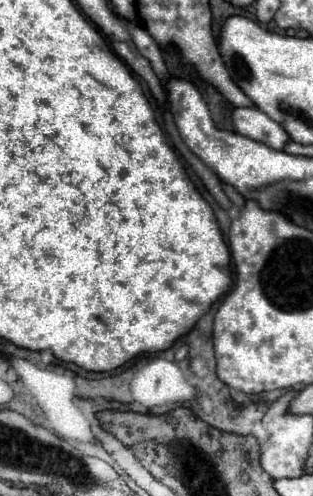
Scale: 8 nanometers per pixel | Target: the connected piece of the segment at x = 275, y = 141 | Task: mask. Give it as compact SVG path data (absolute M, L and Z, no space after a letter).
M238 107L232 115L232 123L244 137L262 141L272 149L284 149L286 141L290 141L290 135L256 107Z

